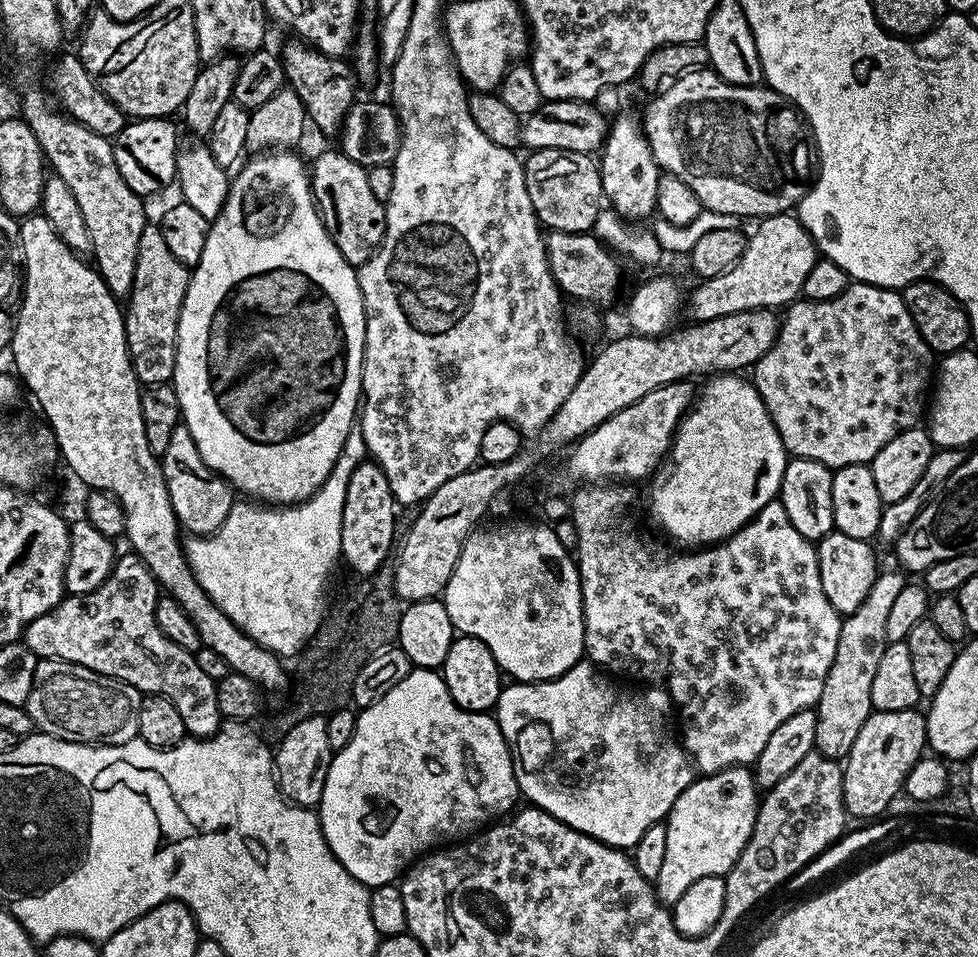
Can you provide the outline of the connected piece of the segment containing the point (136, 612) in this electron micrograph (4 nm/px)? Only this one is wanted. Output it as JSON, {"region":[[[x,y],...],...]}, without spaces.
{"region":[[[135,554],[117,555],[116,564],[98,590],[81,596],[65,595],[56,607],[46,614],[34,618],[34,622],[24,625],[22,643],[40,660],[65,660],[78,666],[86,666],[103,676],[126,682],[142,694],[165,696],[174,702],[178,714],[184,719],[184,730],[189,737],[207,738],[220,731],[222,717],[216,701],[216,681],[202,674],[195,655],[185,652],[182,646],[170,642],[154,618],[156,602],[162,589],[152,577],[152,572]]]}

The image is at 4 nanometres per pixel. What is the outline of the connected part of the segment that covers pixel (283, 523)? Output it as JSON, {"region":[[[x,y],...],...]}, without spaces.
{"region":[[[354,426],[344,443],[344,453],[334,462],[326,482],[316,489],[313,496],[298,504],[265,506],[260,502],[233,503],[226,522],[212,536],[194,536],[187,541],[186,555],[194,578],[204,593],[213,600],[246,635],[254,638],[266,650],[281,658],[295,657],[309,647],[316,631],[326,616],[324,591],[332,576],[332,567],[341,559],[342,506],[346,506],[346,482],[359,464],[365,463],[366,449],[362,430]]]}

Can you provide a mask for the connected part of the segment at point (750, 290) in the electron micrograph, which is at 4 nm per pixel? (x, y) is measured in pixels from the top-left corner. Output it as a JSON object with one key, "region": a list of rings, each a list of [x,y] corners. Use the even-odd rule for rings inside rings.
{"region":[[[783,212],[777,216],[766,216],[759,221],[753,236],[747,237],[742,258],[730,270],[718,274],[709,280],[701,279],[700,285],[692,292],[693,321],[713,320],[726,314],[738,314],[738,310],[754,310],[755,308],[783,309],[793,303],[803,293],[804,283],[810,270],[814,270],[814,262],[818,259],[818,249],[812,236],[802,226],[799,215]]]}

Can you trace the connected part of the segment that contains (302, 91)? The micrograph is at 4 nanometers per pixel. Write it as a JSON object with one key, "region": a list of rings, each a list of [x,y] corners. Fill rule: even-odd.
{"region":[[[292,43],[296,44],[288,44],[284,52],[282,51],[287,87],[293,88],[298,98],[302,98],[302,106],[311,123],[313,120],[322,131],[335,133],[358,96],[356,93],[358,84],[354,79],[353,69],[343,59],[322,54],[317,48],[311,48],[309,44]]]}

